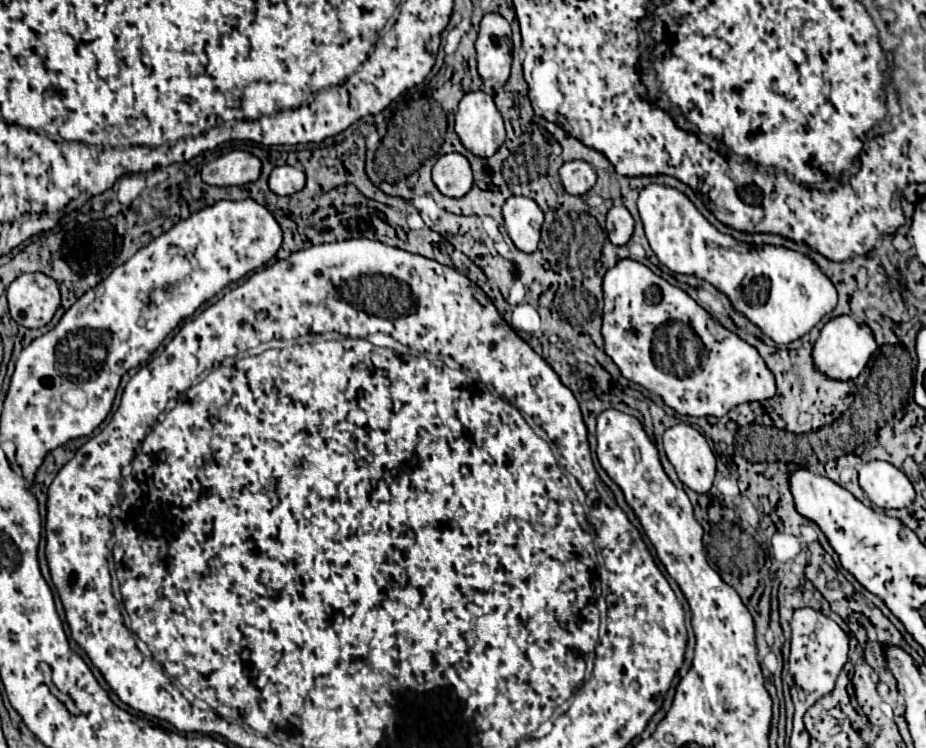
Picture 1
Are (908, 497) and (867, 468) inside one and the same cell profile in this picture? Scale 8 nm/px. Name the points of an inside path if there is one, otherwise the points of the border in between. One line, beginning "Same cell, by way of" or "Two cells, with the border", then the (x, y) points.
Same cell, by way of (886, 486)

